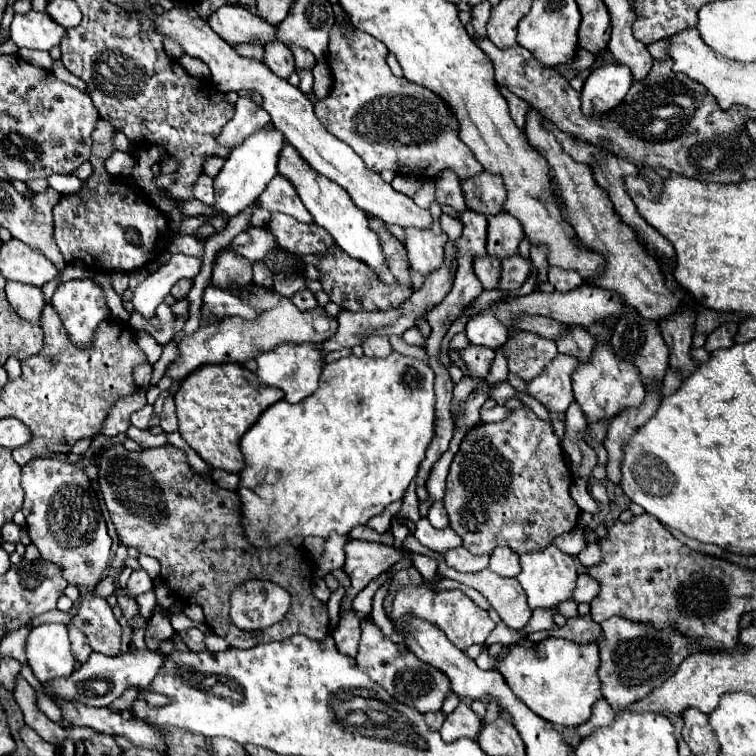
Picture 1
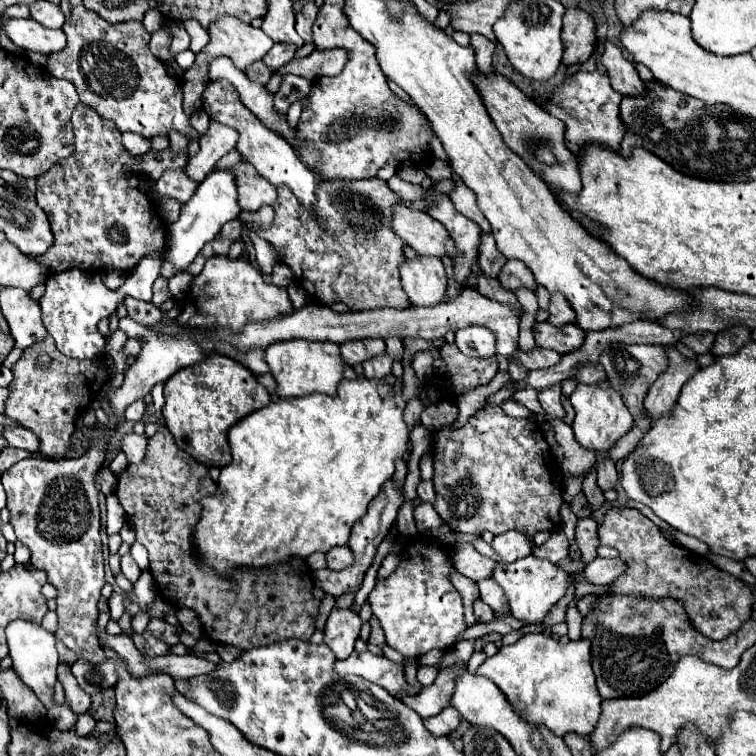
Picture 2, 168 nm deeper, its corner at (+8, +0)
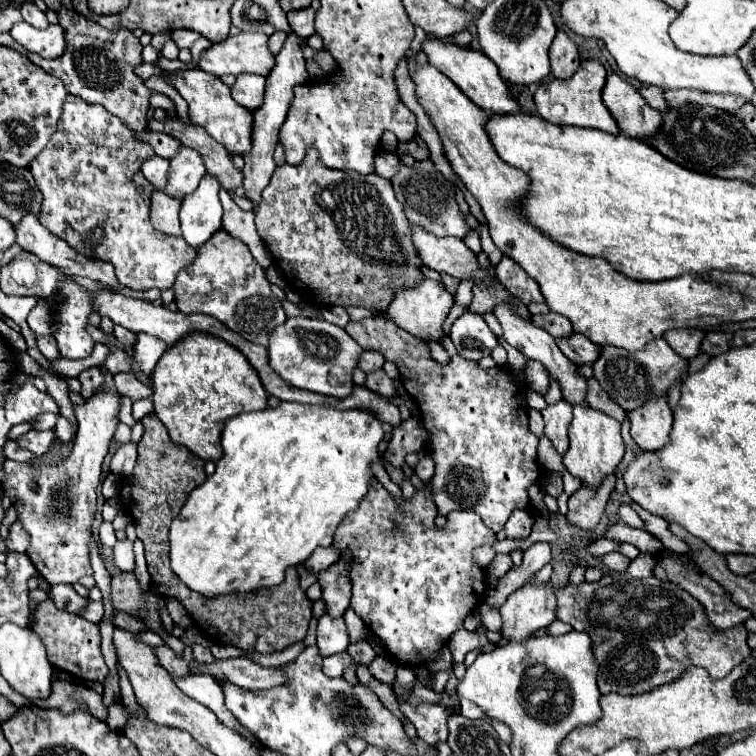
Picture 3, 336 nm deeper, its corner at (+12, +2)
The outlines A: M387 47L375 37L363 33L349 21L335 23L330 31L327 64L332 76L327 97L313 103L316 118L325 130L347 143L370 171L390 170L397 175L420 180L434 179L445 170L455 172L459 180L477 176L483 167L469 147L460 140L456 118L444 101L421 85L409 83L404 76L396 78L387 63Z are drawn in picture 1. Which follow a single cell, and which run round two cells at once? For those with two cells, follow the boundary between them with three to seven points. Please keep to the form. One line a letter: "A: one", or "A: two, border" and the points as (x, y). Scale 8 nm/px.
A: one

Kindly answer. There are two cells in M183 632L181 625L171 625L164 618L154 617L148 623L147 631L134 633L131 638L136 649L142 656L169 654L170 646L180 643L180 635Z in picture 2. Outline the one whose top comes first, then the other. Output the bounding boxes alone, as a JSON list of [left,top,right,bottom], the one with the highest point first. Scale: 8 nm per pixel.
[[147,617,183,646],[131,631,171,657]]

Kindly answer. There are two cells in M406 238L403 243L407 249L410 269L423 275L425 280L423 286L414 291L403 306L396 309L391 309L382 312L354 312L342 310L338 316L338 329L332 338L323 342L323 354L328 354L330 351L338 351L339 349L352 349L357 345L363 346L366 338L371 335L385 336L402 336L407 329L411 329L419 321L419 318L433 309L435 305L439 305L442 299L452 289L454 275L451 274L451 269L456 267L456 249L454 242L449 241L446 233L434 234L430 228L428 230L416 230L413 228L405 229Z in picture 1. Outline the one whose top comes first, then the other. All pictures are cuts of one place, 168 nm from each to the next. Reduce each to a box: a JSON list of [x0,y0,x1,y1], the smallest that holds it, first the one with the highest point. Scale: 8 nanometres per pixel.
[[403,229,449,278],[323,241,456,354]]

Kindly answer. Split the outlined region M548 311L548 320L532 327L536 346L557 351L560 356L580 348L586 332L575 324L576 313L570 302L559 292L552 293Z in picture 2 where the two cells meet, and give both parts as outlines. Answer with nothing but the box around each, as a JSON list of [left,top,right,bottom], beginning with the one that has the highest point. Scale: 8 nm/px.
[[548,292,576,327],[532,320,586,356]]

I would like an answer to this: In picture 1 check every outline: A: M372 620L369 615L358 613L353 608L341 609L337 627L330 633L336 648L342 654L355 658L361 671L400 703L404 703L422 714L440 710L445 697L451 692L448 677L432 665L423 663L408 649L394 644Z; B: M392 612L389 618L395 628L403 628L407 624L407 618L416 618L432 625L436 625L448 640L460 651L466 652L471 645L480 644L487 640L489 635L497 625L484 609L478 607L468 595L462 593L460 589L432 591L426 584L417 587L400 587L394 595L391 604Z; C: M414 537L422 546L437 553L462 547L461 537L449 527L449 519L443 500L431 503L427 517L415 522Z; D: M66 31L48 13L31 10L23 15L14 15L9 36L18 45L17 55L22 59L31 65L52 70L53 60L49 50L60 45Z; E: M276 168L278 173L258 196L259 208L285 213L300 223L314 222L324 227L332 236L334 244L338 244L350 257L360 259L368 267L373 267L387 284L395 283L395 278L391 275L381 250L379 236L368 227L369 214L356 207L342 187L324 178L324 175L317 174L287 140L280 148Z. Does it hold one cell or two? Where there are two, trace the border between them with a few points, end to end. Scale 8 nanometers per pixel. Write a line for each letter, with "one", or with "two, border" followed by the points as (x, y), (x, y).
A: two, border (369, 618), (360, 625), (360, 638), (355, 657)
B: one
C: two, border (427, 517), (438, 529), (448, 526)
D: two, border (19, 48), (26, 47), (48, 51)
E: two, border (277, 174), (281, 174), (291, 184), (313, 221)

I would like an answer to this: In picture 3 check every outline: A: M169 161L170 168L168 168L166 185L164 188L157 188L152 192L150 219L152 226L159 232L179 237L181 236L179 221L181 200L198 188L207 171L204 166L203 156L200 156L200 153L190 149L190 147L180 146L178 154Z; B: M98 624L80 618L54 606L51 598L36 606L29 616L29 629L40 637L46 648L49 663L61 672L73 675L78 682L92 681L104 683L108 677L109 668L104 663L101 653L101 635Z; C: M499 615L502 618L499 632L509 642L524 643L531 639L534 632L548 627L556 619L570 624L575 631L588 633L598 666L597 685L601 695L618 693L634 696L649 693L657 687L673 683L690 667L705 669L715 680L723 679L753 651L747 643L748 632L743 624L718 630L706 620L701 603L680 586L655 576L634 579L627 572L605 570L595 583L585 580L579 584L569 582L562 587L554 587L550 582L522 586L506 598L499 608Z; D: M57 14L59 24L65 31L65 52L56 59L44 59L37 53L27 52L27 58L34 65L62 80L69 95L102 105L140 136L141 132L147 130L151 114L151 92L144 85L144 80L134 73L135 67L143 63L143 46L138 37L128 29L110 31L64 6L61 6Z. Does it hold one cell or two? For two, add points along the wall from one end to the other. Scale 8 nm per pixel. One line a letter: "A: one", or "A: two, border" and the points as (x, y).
A: two, border (156, 189), (168, 195), (180, 200)
B: one
C: two, border (554, 587), (552, 590), (555, 598), (556, 618)
D: one

